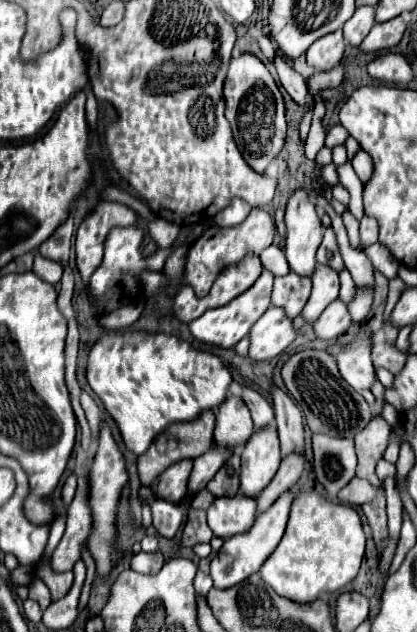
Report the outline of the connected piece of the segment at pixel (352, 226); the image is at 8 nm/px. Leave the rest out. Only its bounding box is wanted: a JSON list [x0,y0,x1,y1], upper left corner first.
[343,212,359,248]

